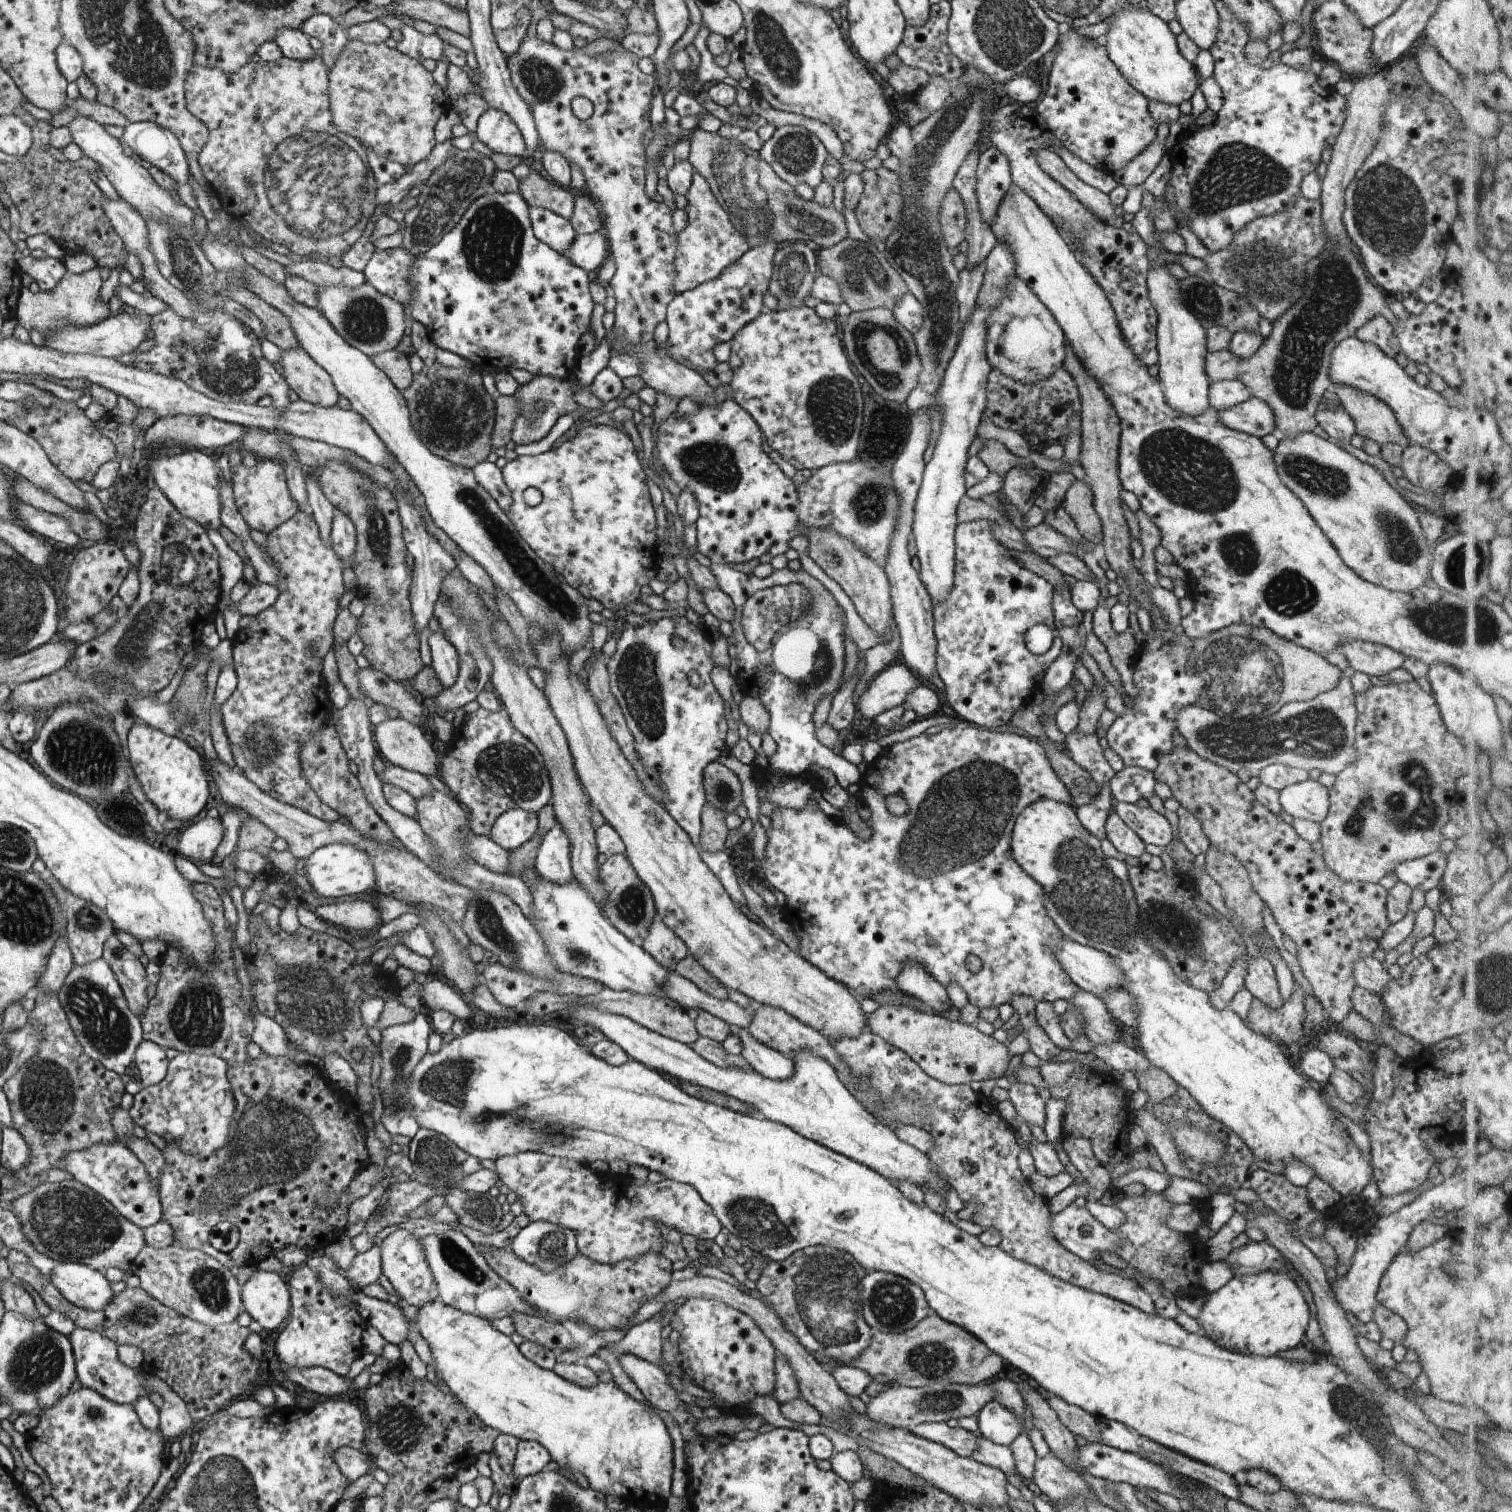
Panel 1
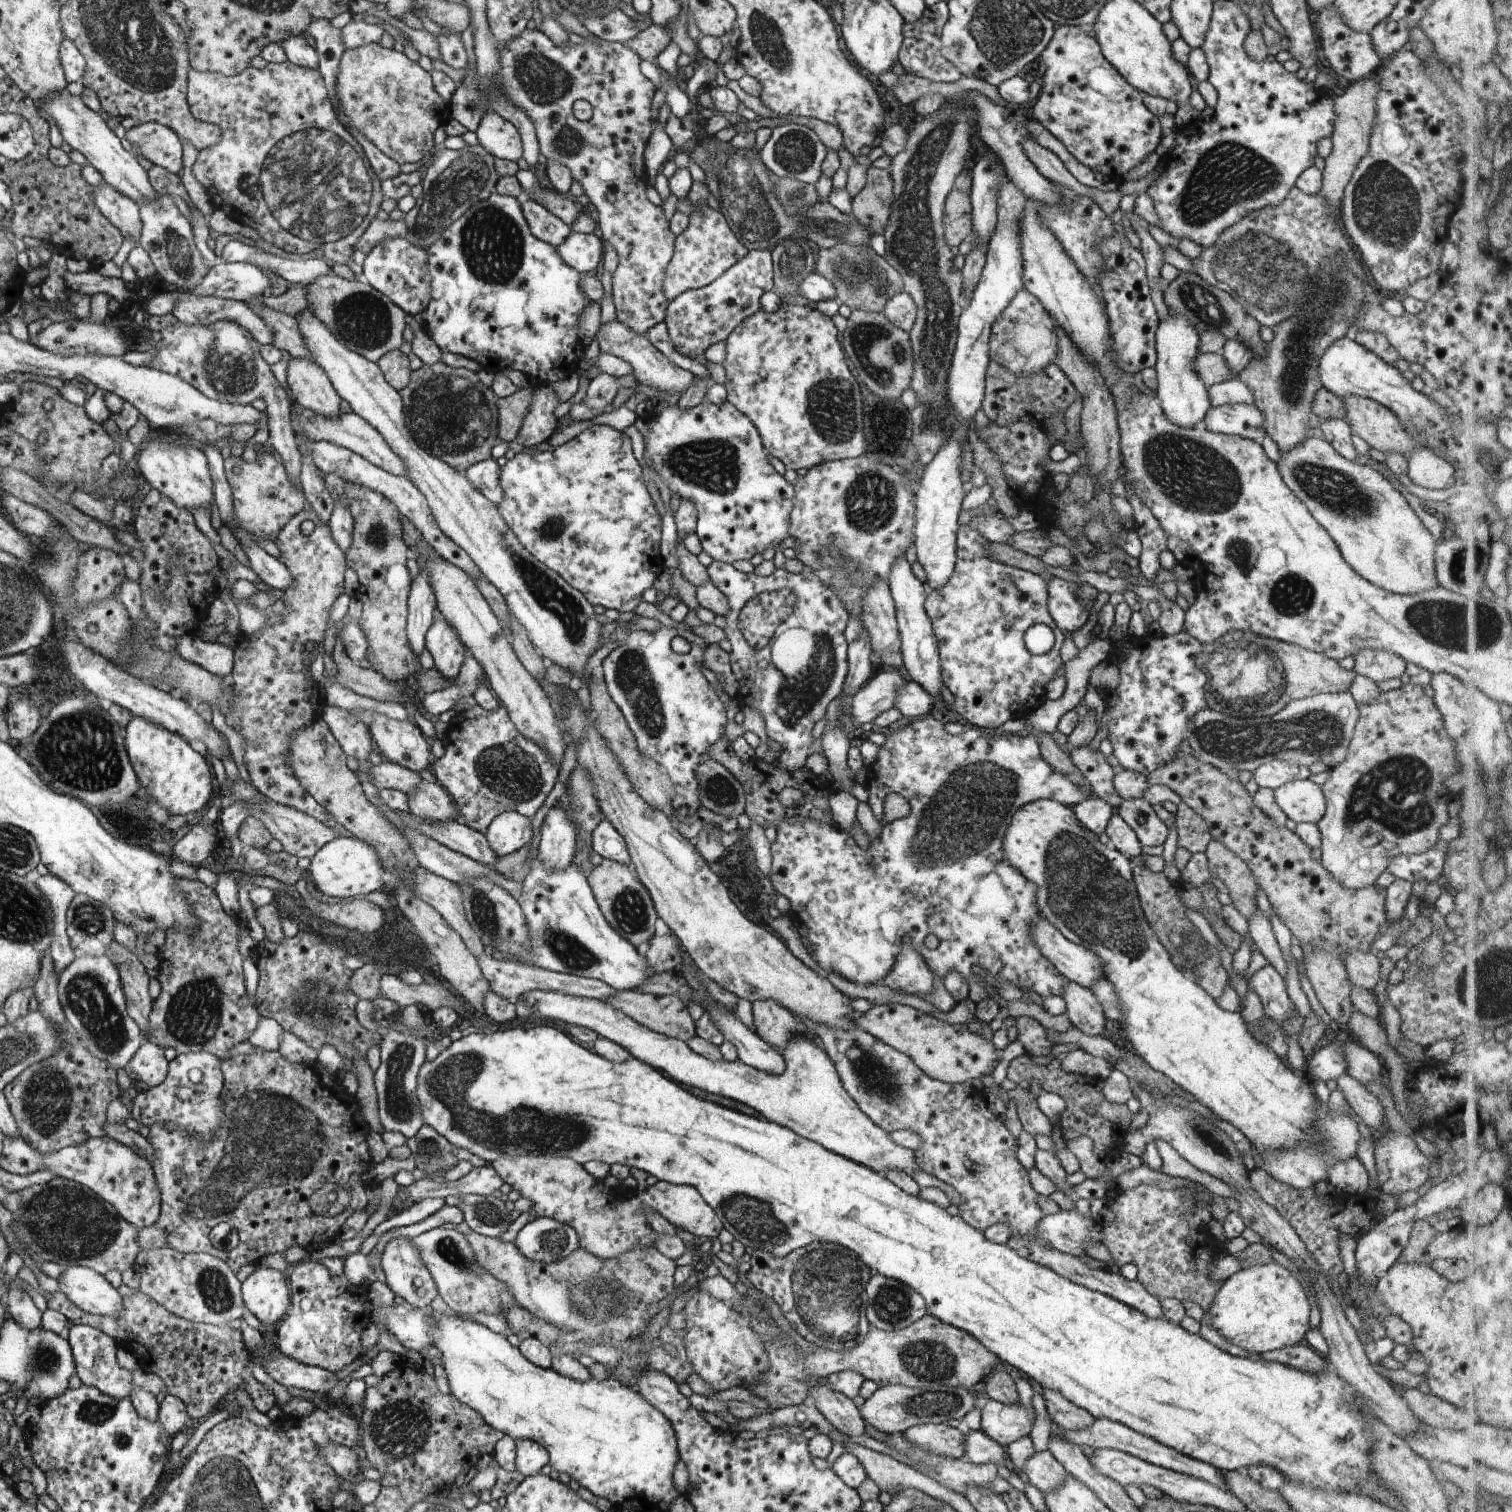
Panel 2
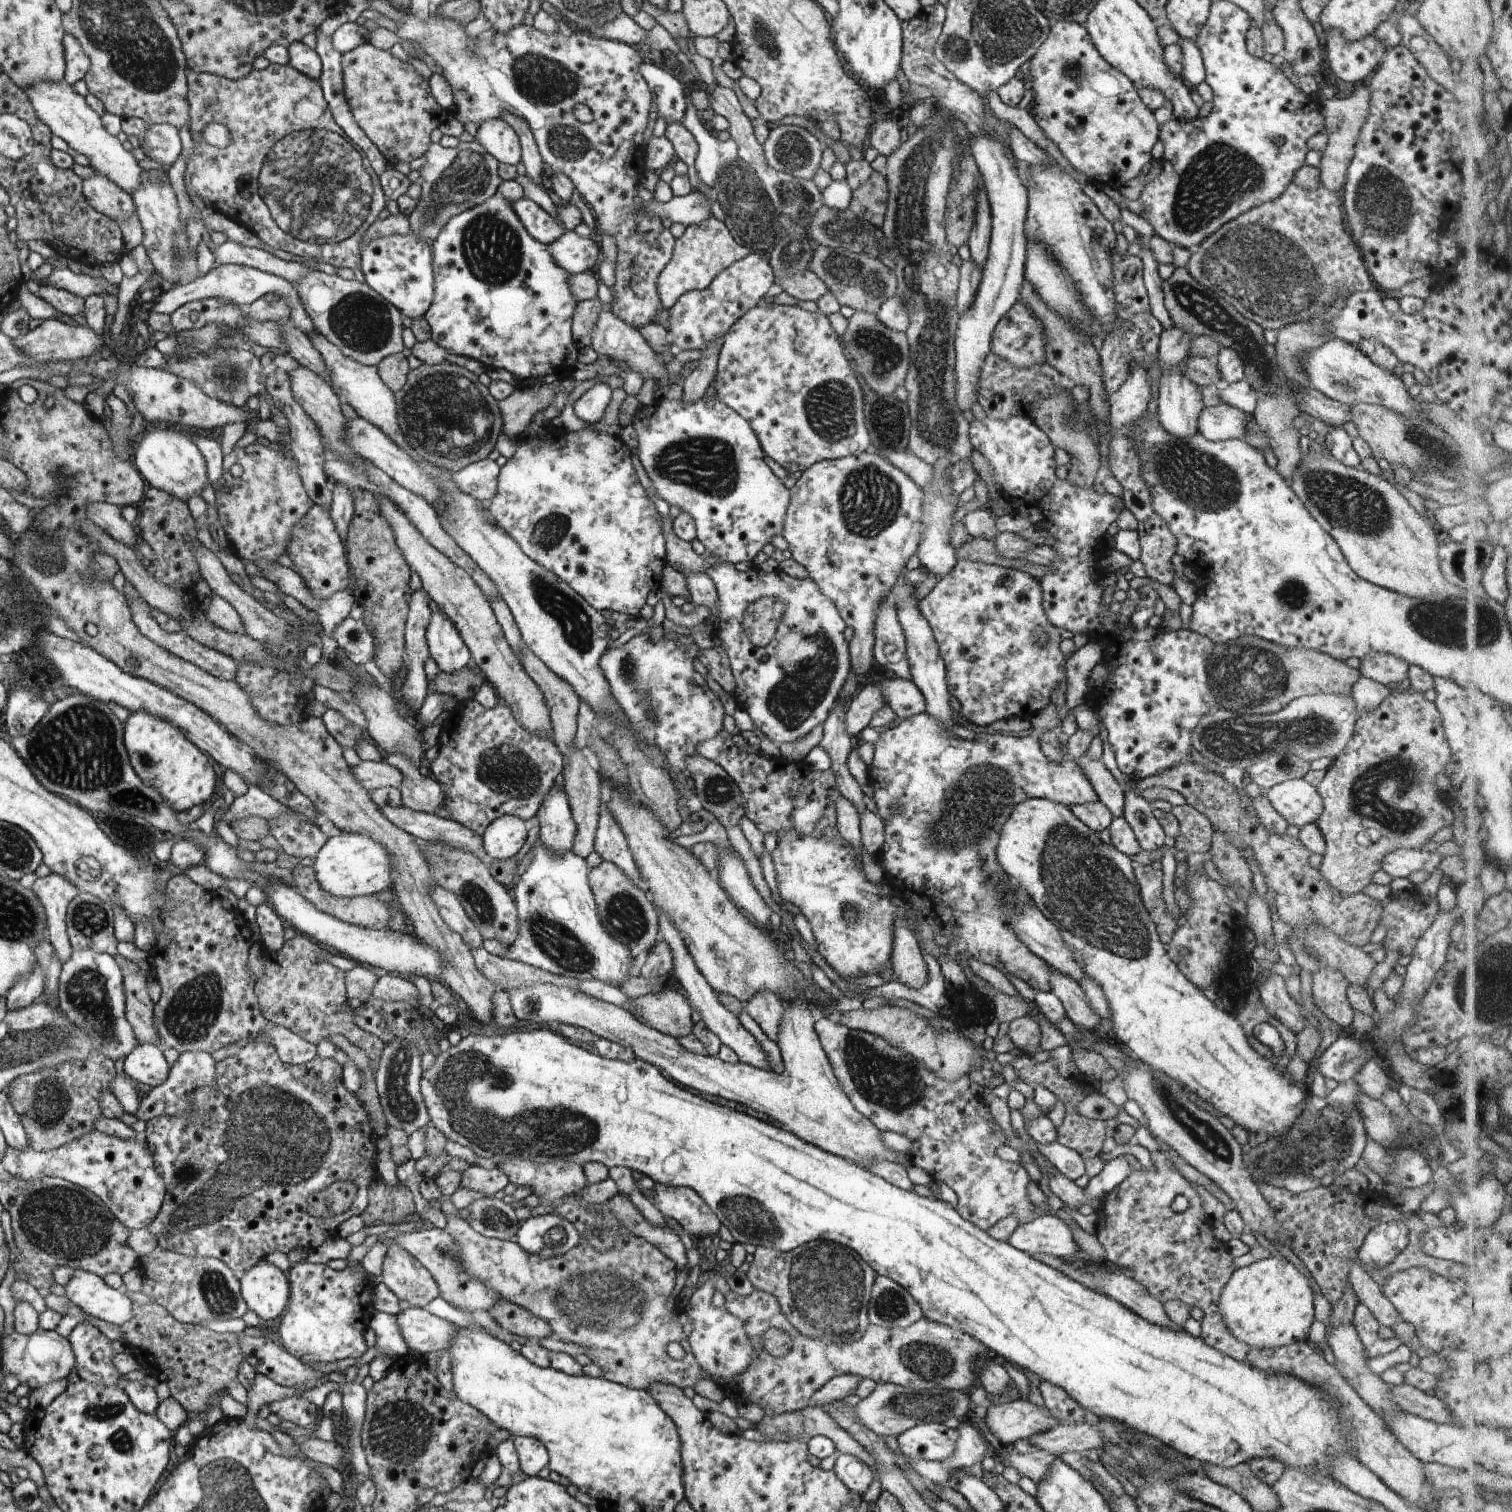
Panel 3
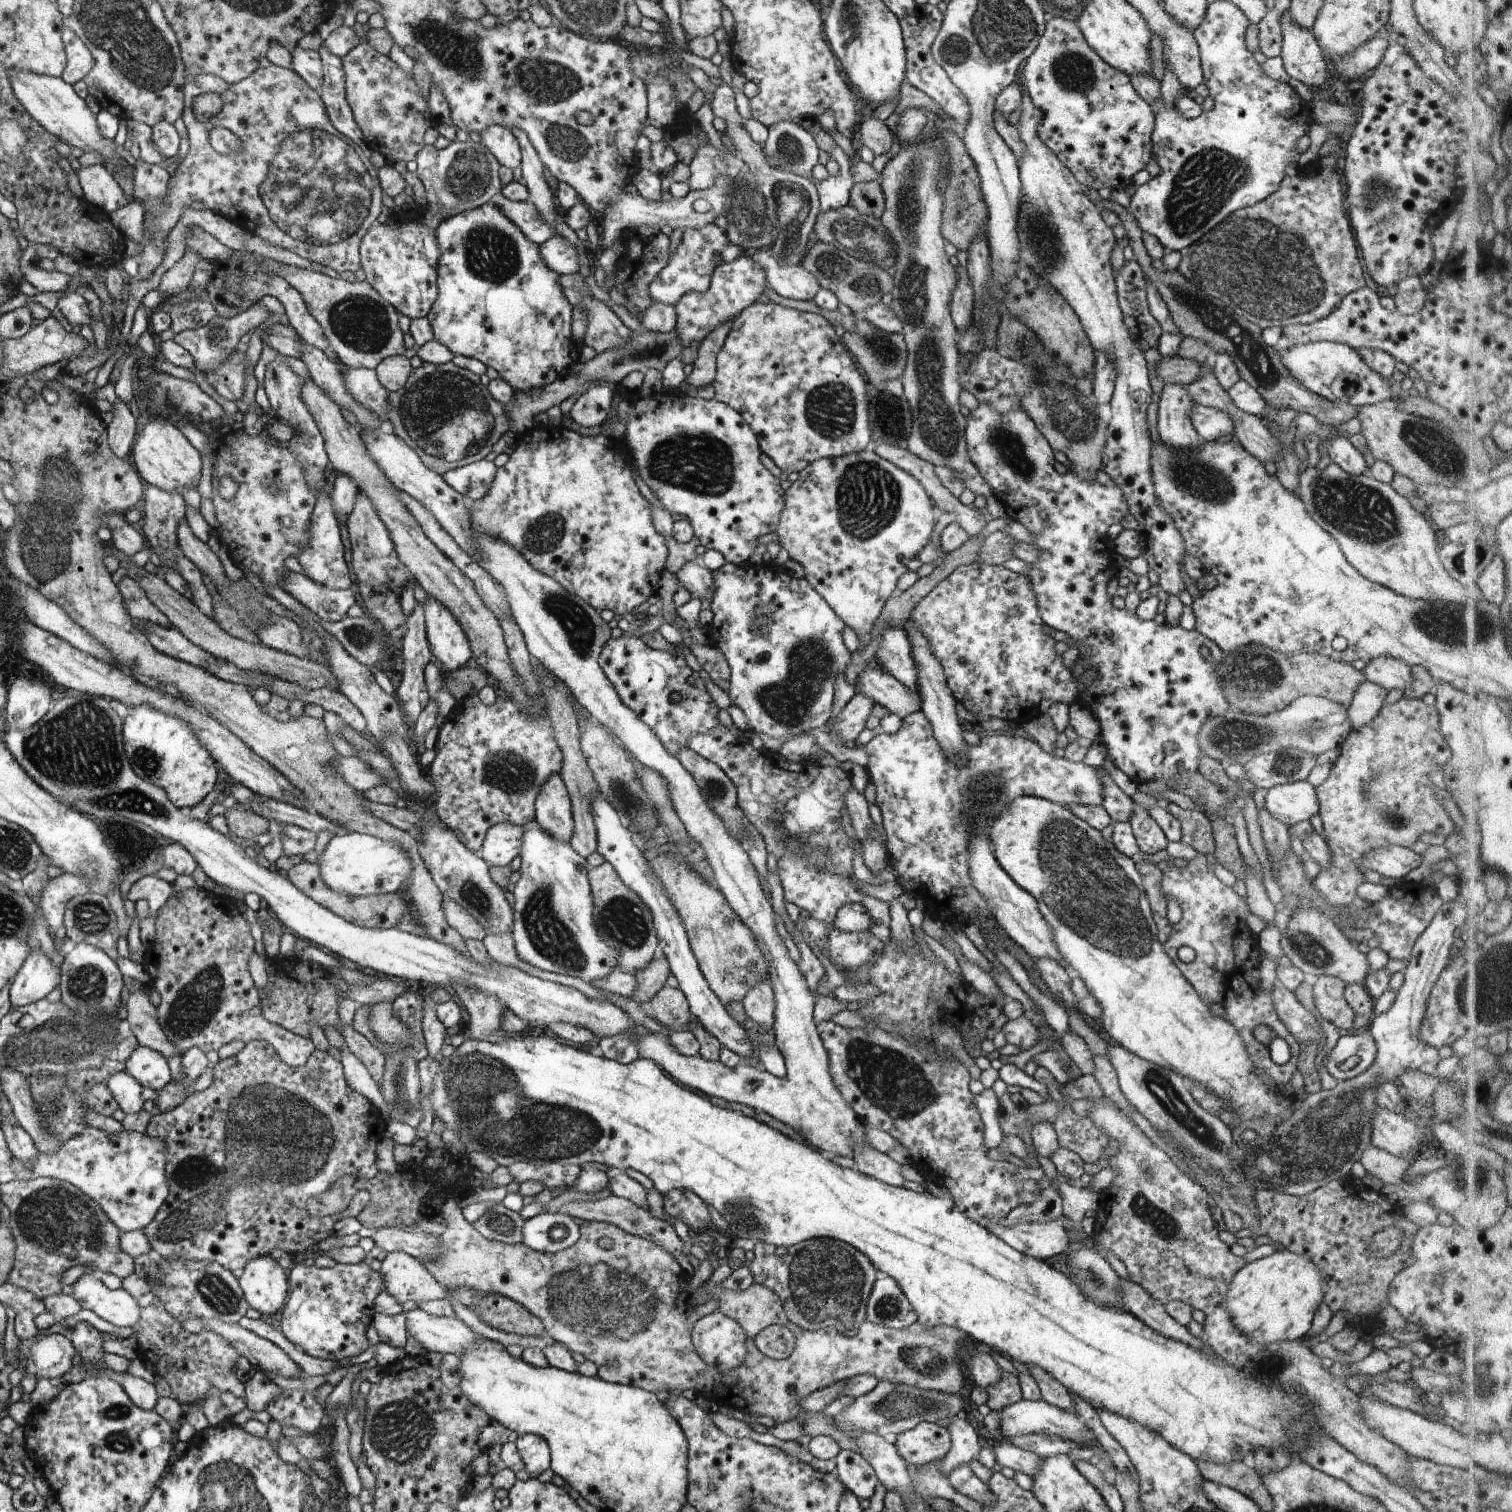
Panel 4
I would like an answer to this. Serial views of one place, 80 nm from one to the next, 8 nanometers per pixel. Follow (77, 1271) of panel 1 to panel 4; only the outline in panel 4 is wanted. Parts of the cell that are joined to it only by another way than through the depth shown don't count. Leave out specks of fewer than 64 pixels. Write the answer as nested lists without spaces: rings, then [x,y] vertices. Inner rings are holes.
[[[84,1274],[72,1284],[72,1297],[81,1309],[89,1309],[116,1327],[134,1327],[140,1320],[137,1299],[124,1288],[111,1289],[95,1277]]]

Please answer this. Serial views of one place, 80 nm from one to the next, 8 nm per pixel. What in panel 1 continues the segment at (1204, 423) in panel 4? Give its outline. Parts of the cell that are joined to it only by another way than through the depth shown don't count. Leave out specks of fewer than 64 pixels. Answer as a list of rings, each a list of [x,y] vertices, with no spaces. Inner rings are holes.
[[[1254,396],[1228,410],[1219,411],[1218,416],[1223,425],[1258,438],[1275,433],[1275,416],[1271,406]]]

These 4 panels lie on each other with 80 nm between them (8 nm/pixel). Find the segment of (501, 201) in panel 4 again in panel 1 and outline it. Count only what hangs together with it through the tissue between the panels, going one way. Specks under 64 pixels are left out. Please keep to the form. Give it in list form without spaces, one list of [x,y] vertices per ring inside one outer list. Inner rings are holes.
[[[531,207],[530,219],[535,234],[560,254],[572,246],[577,232],[568,219],[542,207]]]

